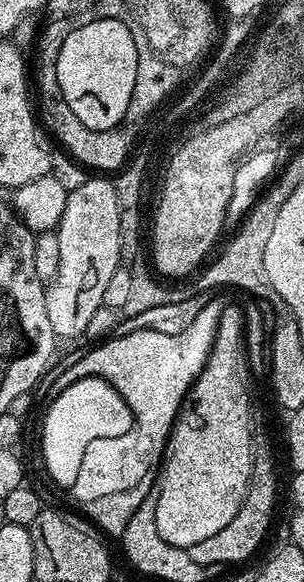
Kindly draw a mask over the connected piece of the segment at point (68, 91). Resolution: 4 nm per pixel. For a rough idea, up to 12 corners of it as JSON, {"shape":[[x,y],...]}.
{"shape":[[117,19],[73,30],[55,73],[89,130],[124,123],[137,46]]}

